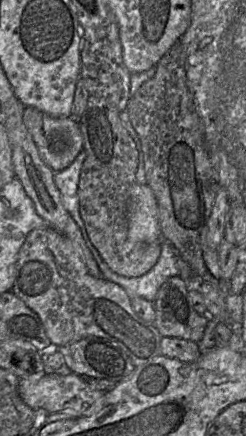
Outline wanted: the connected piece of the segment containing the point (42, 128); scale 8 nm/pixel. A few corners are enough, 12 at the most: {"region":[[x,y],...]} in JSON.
{"region":[[25,107],[23,122],[55,173],[83,149],[78,120]]}

